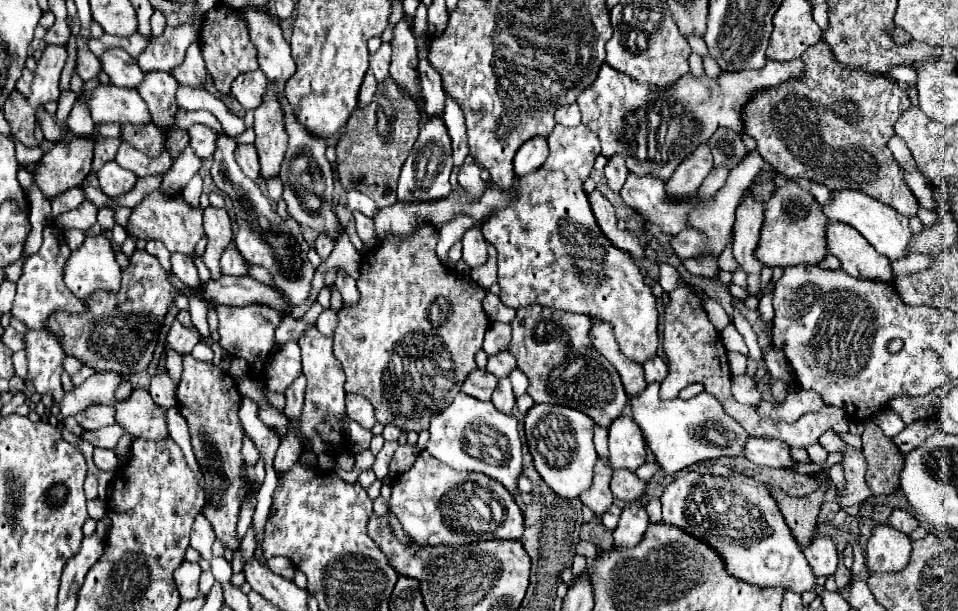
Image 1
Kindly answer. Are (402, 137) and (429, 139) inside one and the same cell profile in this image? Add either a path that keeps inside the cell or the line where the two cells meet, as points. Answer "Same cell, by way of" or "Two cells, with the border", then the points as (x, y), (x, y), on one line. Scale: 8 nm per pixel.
Two cells, with the border (398, 199), (398, 180), (402, 172), (402, 166), (408, 159), (418, 139), (423, 120)

